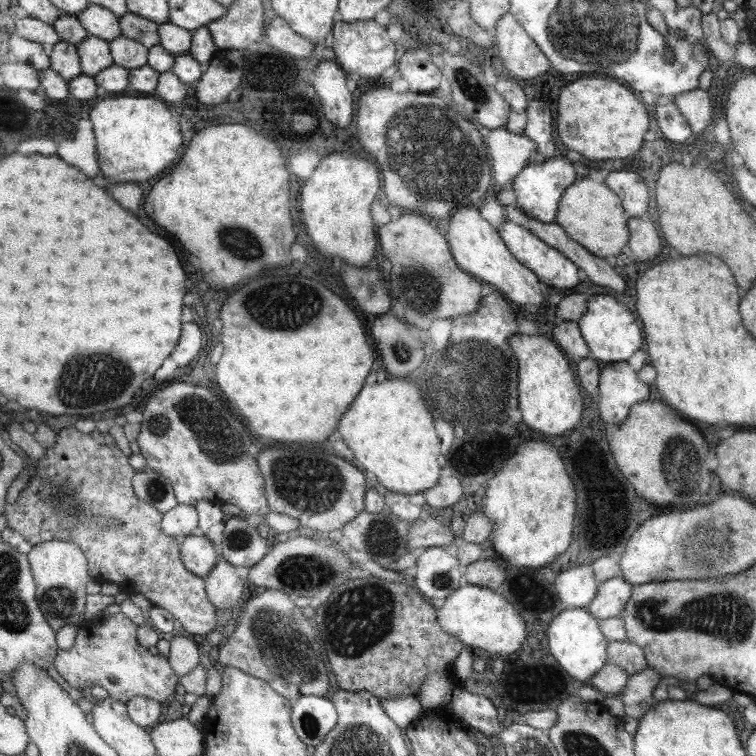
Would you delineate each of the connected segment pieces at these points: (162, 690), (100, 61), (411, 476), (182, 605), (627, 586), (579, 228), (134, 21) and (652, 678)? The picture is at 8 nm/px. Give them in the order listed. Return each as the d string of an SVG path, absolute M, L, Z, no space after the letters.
M122 613L111 615L102 623L90 621L85 624L82 622L78 627L74 646L70 650L58 648L53 664L58 674L74 689L84 692L86 684L91 682L93 686L104 687L108 691L109 697L123 703L127 703L136 696L148 697L159 703L170 701L168 696L174 692L174 688L179 682L178 675L170 670L171 663L166 660L166 657L152 656L148 652L148 648L142 648L142 644L136 640L136 623Z
M89 36L76 45L80 57L81 71L94 77L98 72L114 65L109 42L96 36Z
M388 375L382 384L368 384L360 392L360 398L356 398L356 406L347 411L339 423L339 431L348 444L348 450L352 450L352 460L360 470L366 470L374 474L378 483L385 486L388 491L398 494L416 494L439 485L440 476L440 438L434 432L432 416L418 392L416 386L412 386L407 378L391 377Z
M71 426L70 428L64 428L60 430L57 434L58 442L54 448L46 450L46 457L37 460L37 467L35 474L31 476L31 479L27 485L19 492L18 499L14 503L8 503L7 508L4 509L4 516L8 520L7 526L13 531L20 533L26 541L32 543L32 545L41 544L44 542L49 542L52 540L60 540L63 542L72 542L80 547L86 556L88 556L88 566L91 568L91 575L93 579L99 580L100 582L115 582L117 585L121 586L122 591L128 594L144 594L148 598L154 607L164 608L168 610L170 614L173 614L176 620L180 620L185 633L189 635L194 634L208 634L209 632L215 631L218 628L218 619L216 618L216 607L207 594L206 589L206 579L200 576L194 576L191 570L188 570L186 564L182 559L182 550L180 543L181 540L176 540L176 538L166 534L163 530L163 513L156 510L151 503L144 502L138 496L134 496L132 492L132 476L134 476L134 470L130 468L128 464L128 457L122 454L118 450L116 442L113 440L112 436L107 434L102 434L97 429L92 432L92 434L82 434L78 430Z
M616 576L599 583L596 597L586 608L599 620L614 618L627 608L632 592L633 585Z
M587 177L574 181L559 202L558 224L572 240L579 242L591 253L600 255L600 258L620 256L622 248L628 242L630 224L626 222L628 218L626 218L622 199L618 198L615 191L605 183L596 184Z
M127 11L124 16L119 17L119 25L122 37L139 42L148 49L160 44L159 24L152 20Z
M647 667L627 680L619 695L624 703L626 716L640 720L657 703L653 692L661 677L656 670Z

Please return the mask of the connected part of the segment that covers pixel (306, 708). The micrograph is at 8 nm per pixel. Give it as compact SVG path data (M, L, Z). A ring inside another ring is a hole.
M304 696L294 700L295 710L292 713L295 731L308 746L318 746L322 744L326 735L336 726L338 713L334 703L326 697Z

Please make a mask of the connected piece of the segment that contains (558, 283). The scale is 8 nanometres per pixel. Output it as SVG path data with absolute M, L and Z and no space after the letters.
M506 220L497 229L500 231L503 241L507 244L508 250L511 250L512 254L524 266L529 267L541 279L544 279L544 284L552 288L552 291L558 292L558 290L562 290L564 292L564 288L574 288L580 282L578 280L578 268L576 268L575 263L568 260L568 257L561 251L556 250L555 247L545 243L543 239L533 235L522 225Z

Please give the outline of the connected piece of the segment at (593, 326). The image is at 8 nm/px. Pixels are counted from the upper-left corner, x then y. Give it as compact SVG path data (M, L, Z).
M592 296L587 298L587 311L577 322L581 335L589 346L590 357L602 362L624 362L627 361L636 350L640 350L644 336L642 330L636 324L636 318L622 308L614 298L610 296Z

